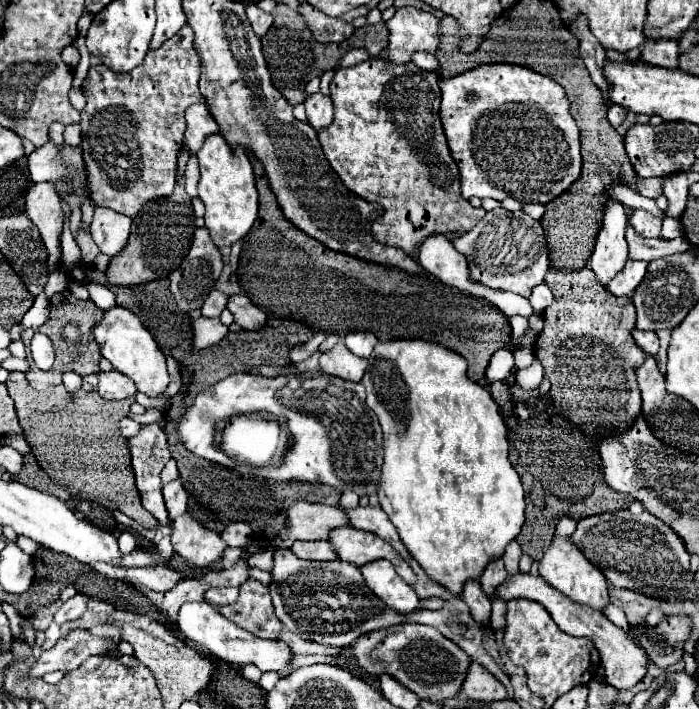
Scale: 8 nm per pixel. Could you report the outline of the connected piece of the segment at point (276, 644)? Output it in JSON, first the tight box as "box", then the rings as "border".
{"box":[177,601,293,677],"border":[[[207,601],[183,603],[178,612],[177,629],[185,639],[197,643],[199,647],[207,649],[209,653],[213,653],[215,657],[219,657],[219,659],[223,659],[227,663],[235,663],[235,665],[255,663],[261,671],[277,671],[281,677],[285,677],[289,673],[287,665],[289,665],[293,653],[291,653],[287,643],[283,643],[283,641],[267,641],[267,639],[255,637],[253,633],[245,631],[243,627],[235,625],[233,621],[227,621]]]}

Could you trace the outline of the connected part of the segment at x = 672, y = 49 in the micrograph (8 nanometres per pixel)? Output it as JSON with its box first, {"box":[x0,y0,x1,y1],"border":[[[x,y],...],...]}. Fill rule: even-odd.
{"box":[641,41,679,69],"border":[[[663,41],[663,43],[645,43],[641,51],[641,59],[665,67],[665,69],[677,69],[677,59],[679,59],[679,45],[675,41]]]}

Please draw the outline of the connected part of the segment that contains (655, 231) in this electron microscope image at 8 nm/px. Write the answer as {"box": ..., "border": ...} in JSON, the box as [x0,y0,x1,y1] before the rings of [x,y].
{"box":[629,209,661,237],"border":[[[641,209],[631,211],[629,225],[641,237],[659,237],[659,233],[661,233],[661,219],[653,217],[649,211],[641,211]]]}

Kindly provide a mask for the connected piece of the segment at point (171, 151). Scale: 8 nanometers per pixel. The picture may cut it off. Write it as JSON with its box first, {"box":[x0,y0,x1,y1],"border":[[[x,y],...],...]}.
{"box":[81,25,207,217],"border":[[[183,25],[179,33],[167,39],[159,49],[149,49],[141,65],[129,73],[115,73],[105,65],[91,67],[85,81],[83,93],[87,105],[81,111],[81,149],[89,175],[91,201],[99,207],[109,207],[117,213],[135,217],[139,209],[151,199],[169,197],[177,177],[177,155],[183,147],[185,135],[185,109],[207,99],[199,93],[199,55],[193,49],[193,29]]]}

